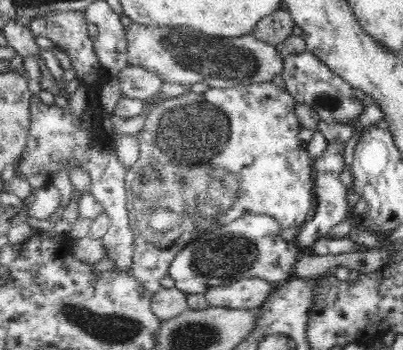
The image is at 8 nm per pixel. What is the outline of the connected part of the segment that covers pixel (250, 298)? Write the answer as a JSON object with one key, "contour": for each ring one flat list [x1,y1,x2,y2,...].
{"contour":[[246,277,229,285,210,287,205,299,212,306,251,309,262,307,275,285,258,277]]}

